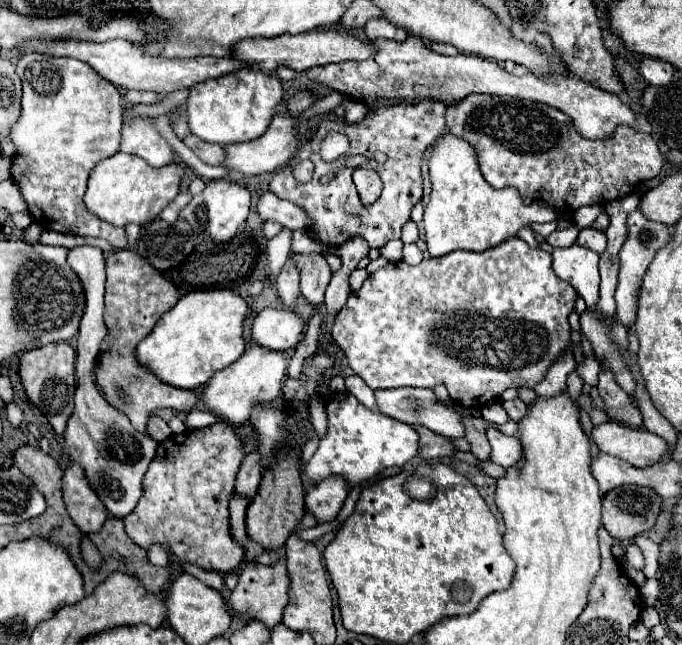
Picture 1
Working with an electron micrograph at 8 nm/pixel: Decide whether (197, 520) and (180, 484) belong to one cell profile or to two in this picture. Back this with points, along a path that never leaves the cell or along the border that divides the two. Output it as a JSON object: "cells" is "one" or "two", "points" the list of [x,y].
{"cells":"one","points":[[184,503]]}

